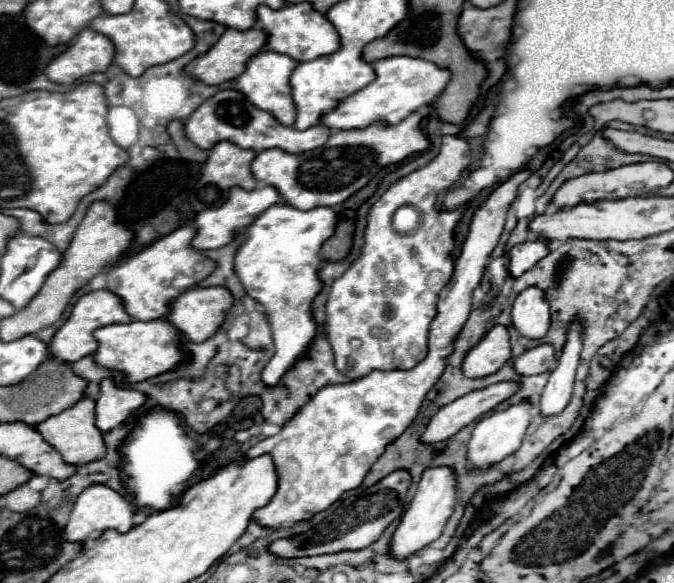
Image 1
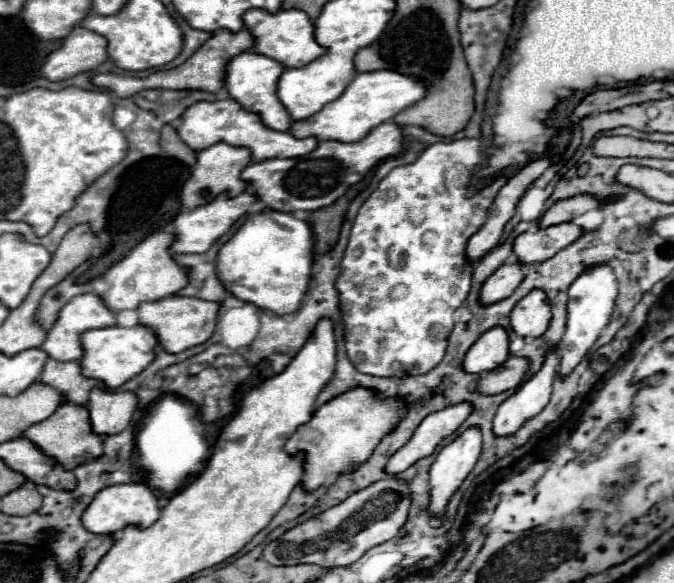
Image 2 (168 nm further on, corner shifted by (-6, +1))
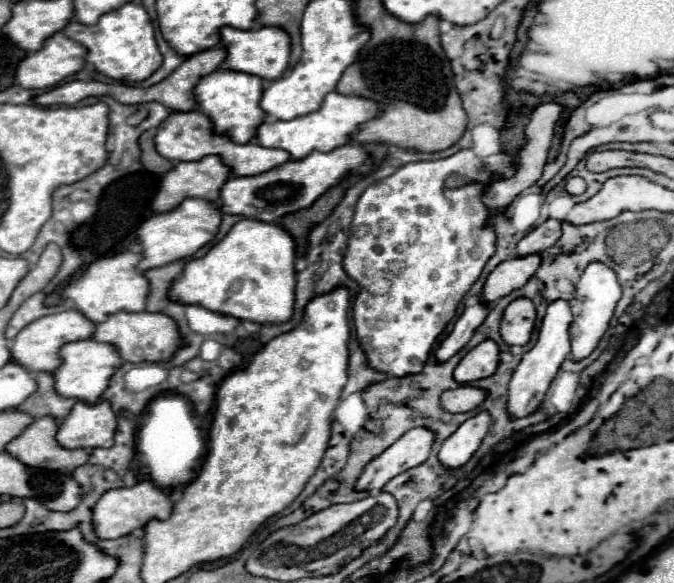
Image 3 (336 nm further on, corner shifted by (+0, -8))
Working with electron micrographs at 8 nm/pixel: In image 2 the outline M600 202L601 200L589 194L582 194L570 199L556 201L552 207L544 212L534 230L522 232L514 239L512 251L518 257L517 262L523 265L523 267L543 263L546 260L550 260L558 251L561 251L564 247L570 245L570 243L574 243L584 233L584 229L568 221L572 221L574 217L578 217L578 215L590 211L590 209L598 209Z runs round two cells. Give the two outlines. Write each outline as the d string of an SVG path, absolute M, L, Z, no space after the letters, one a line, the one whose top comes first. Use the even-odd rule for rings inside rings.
M589 194L556 201L552 207L544 212L542 218L537 223L537 227L547 228L551 225L559 225L559 223L568 223L574 217L578 217L578 215L590 211L590 209L598 209L600 202L601 200Z
M572 222L559 223L547 228L536 227L518 235L513 241L512 251L518 257L517 262L523 267L543 263L570 243L574 243L583 233L583 227Z

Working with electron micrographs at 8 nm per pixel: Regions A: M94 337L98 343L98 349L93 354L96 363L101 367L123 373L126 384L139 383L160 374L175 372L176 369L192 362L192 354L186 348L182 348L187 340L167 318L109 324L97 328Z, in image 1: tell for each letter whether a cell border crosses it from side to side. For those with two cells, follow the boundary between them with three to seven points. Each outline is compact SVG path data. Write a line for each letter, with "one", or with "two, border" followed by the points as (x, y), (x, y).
A: one

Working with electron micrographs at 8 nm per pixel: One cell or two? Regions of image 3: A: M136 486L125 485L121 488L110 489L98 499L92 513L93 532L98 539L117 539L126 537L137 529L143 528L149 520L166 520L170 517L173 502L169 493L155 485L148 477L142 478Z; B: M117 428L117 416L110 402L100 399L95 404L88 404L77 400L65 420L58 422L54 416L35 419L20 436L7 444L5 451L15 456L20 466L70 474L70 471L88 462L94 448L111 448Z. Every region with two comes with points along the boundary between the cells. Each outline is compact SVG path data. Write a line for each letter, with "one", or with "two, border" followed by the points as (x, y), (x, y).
A: one
B: two, border (59, 422), (55, 434), (55, 438), (59, 443), (65, 447), (82, 448), (90, 451)

